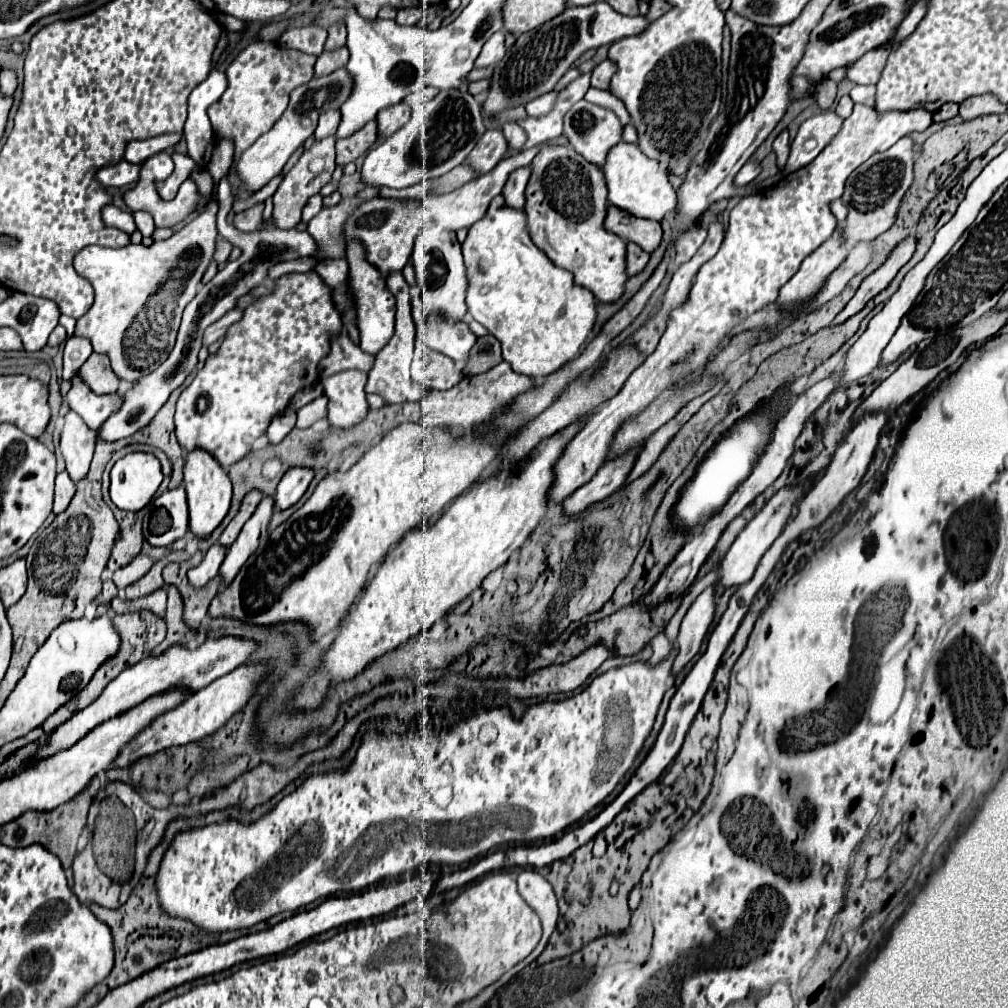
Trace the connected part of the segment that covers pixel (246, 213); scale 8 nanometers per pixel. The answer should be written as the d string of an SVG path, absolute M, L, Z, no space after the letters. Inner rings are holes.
M255 204L255 206L251 206L251 208L243 210L243 212L239 212L239 214L235 216L233 224L235 224L239 230L243 230L243 232L255 230L255 228L261 224L263 208L265 208L265 204Z

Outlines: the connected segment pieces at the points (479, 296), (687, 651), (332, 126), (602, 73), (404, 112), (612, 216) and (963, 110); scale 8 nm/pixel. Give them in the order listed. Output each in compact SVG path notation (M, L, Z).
M499 194L491 200L485 216L473 224L473 228L469 228L469 236L463 244L469 280L465 302L469 314L501 342L503 360L509 362L515 372L537 380L545 378L549 372L555 372L579 354L595 322L595 296L587 288L573 284L573 274L569 270L557 268L545 256L545 252L533 244L525 226L525 218L525 210L509 208L505 198Z
M709 586L697 596L697 600L687 610L679 630L679 638L677 638L679 656L675 658L673 674L677 674L699 652L701 642L713 622L715 606L717 606L717 600L713 600L713 586Z
M329 110L329 112L323 112L321 118L319 118L319 124L317 124L317 130L315 130L315 140L321 140L325 136L335 136L337 132L337 126L339 126L339 112L337 110Z
M609 58L603 60L603 62L593 70L591 86L593 86L593 88L607 90L607 88L609 88L609 80L611 80L611 76L613 76L613 70L615 70L615 64L613 64Z
M395 104L391 108L385 108L377 114L377 128L379 128L379 136L387 138L393 132L401 130L411 116L411 108L407 104Z
M609 206L607 210L605 228L623 240L639 244L645 252L653 252L663 236L659 222L629 216L629 212L621 212L619 208L613 206Z
M973 96L969 100L965 100L959 108L959 116L963 120L973 120L973 118L979 118L979 116L985 116L985 114L1001 114L1005 112L1007 106L1001 104L999 100L995 100L995 96Z

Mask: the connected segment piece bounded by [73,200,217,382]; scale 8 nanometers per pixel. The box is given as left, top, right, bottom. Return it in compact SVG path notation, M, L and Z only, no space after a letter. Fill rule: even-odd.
M217 200L207 204L195 220L191 220L185 228L181 228L167 240L157 240L151 246L129 244L117 250L103 246L85 246L75 256L75 270L83 278L87 278L95 290L95 302L89 308L89 312L77 320L75 336L91 340L95 352L109 354L111 368L119 378L133 382L141 376L147 376L173 350L177 328L181 322L181 312L185 310L185 304L189 304L189 300L193 300L193 296L197 294L197 284L201 282L215 252L215 214Z

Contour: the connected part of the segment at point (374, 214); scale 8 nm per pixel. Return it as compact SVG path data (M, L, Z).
M373 198L363 202L355 214L347 220L345 224L345 236L349 238L359 238L363 240L367 252L369 252L369 262L385 276L393 270L403 270L403 266L409 262L413 254L413 244L415 238L421 230L421 204L425 200L399 200L399 198Z

